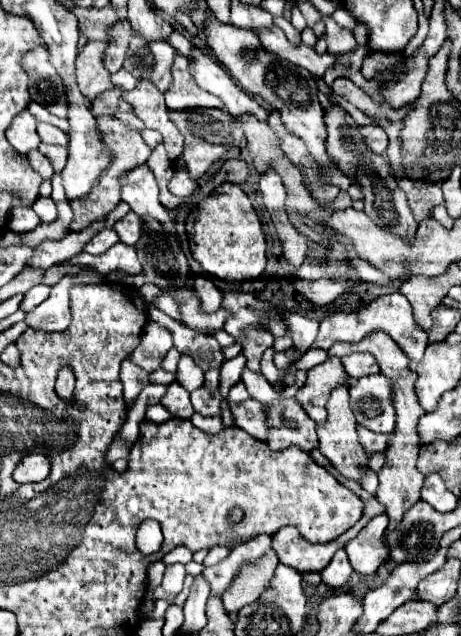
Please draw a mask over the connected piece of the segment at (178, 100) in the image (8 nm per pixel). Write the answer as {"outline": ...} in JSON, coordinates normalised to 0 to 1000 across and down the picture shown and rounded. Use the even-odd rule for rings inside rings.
{"outline":[[[382,90],[382,115],[373,140],[364,140],[360,168],[369,175],[403,175],[430,168],[482,168],[482,159],[469,149],[434,140],[412,115],[412,99],[403,90]]]}

